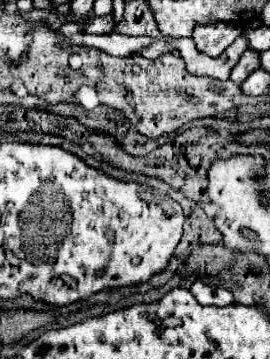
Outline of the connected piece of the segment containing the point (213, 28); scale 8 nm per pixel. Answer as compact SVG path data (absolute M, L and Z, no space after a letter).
M207 24L207 26L197 26L193 32L193 40L199 48L199 52L207 54L207 56L219 56L223 54L223 50L235 42L235 38L239 38L243 32L243 28L233 26L233 24Z

